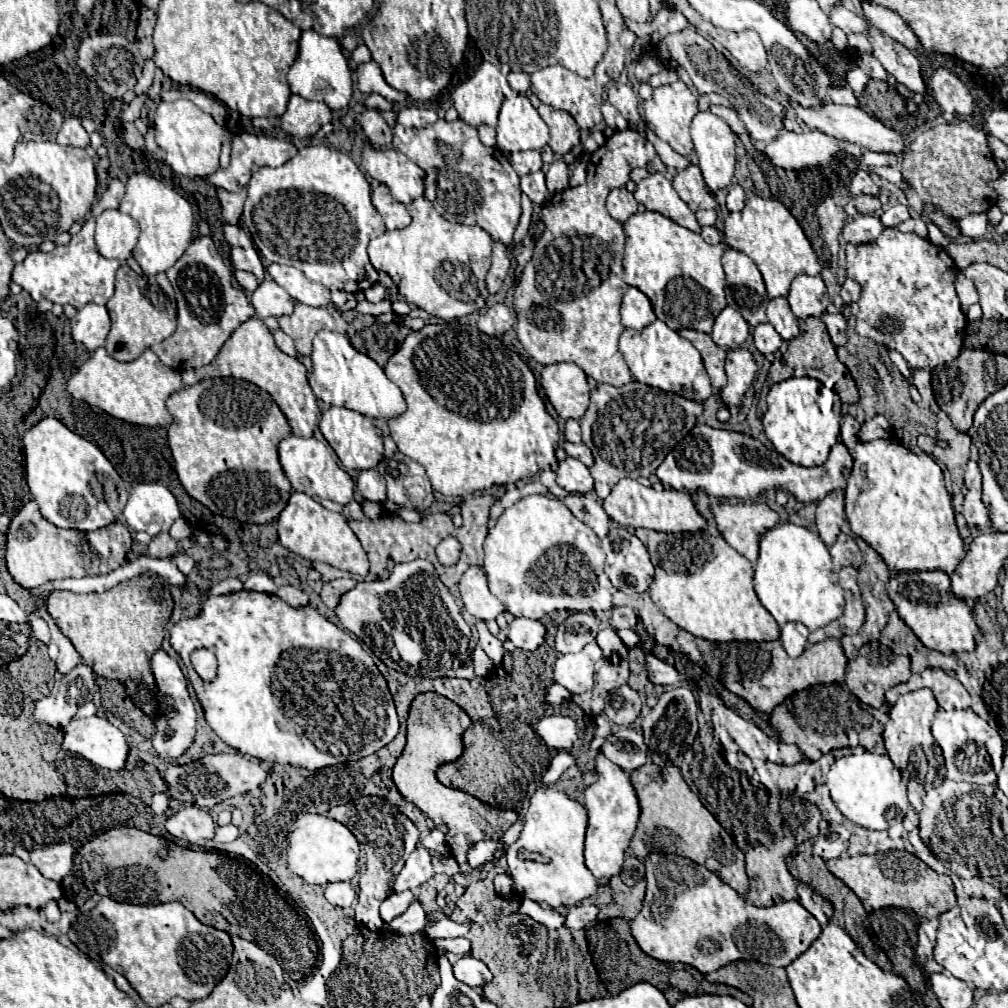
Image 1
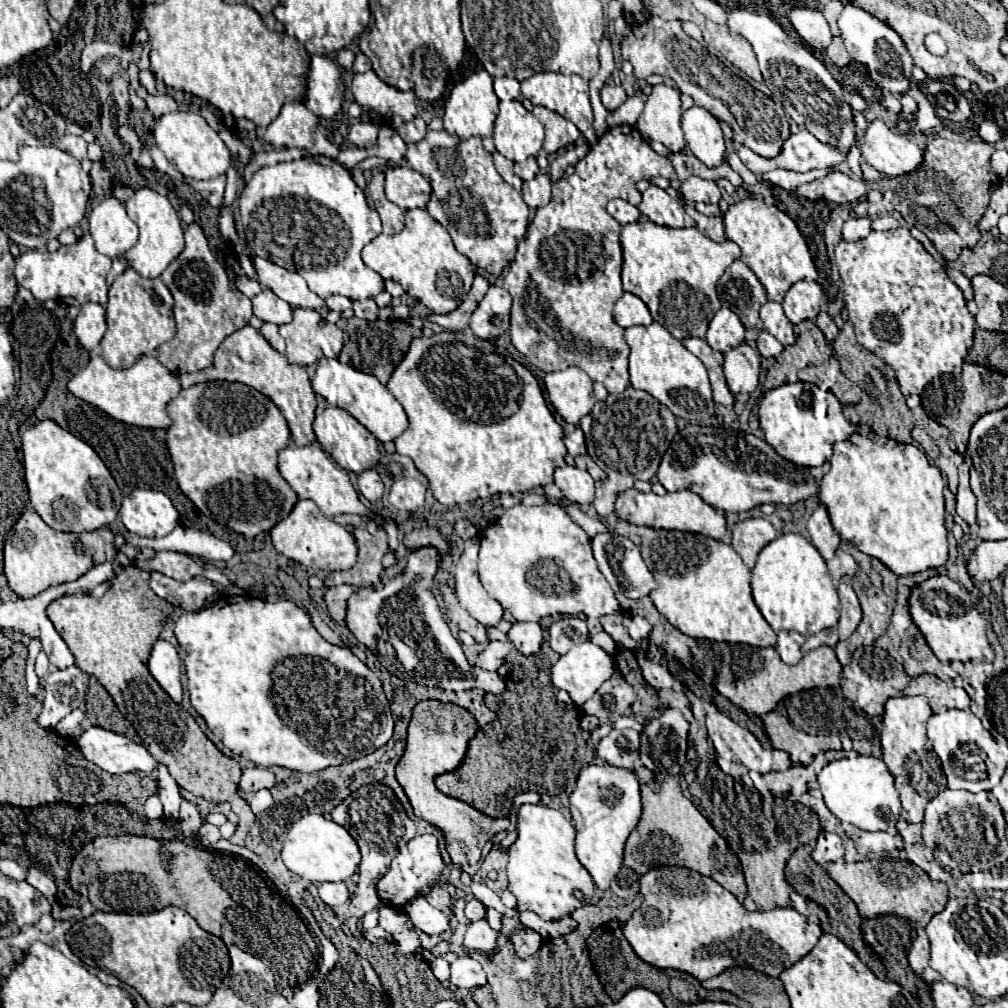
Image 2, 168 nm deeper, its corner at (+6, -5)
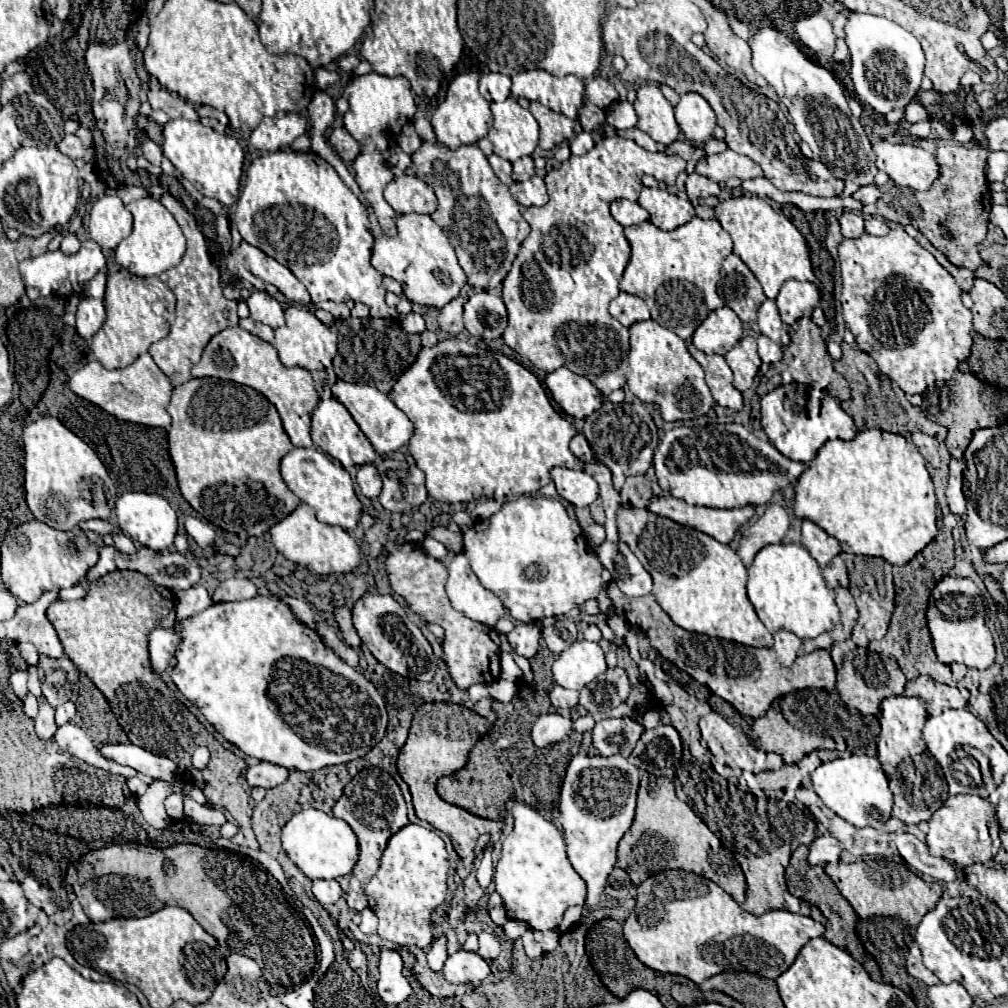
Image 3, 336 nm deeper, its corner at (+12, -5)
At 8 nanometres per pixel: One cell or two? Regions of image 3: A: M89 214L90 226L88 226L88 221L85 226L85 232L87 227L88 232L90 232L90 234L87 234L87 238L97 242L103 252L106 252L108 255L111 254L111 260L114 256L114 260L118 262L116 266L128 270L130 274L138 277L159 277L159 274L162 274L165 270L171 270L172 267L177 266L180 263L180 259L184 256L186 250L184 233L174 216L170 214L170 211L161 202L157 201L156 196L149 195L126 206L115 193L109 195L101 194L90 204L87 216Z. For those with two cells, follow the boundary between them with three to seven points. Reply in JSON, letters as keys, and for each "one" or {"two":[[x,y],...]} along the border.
{"A":{"two":[[127,206],[126,208],[132,217],[132,229],[119,242],[111,254]]}}

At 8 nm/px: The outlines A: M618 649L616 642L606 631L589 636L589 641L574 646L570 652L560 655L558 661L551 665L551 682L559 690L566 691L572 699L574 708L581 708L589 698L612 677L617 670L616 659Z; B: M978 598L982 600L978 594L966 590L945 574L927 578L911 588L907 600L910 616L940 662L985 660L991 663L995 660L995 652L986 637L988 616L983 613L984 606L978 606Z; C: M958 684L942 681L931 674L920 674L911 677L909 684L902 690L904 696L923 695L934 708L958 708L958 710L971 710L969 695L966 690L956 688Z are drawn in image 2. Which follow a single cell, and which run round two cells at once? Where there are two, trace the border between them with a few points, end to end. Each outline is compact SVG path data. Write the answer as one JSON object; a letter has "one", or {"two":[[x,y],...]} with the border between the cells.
{"A":{"two":[[589,641],[601,647],[613,658]]},"B":"one","C":"one"}

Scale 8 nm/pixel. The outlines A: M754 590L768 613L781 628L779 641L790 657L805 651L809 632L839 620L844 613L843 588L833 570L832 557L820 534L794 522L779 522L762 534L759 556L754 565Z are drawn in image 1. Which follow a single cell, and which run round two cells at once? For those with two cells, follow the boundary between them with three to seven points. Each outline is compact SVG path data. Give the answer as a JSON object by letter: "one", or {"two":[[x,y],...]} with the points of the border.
{"A":{"two":[[780,627],[789,621],[799,621],[809,631]]}}

